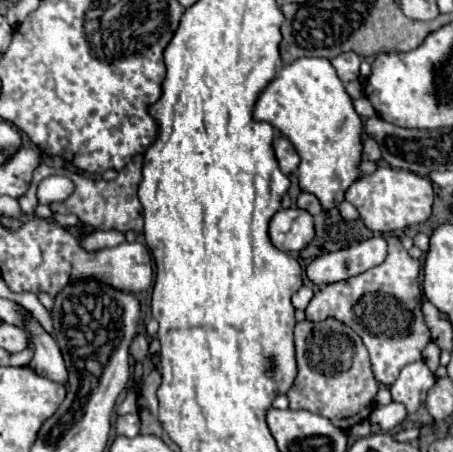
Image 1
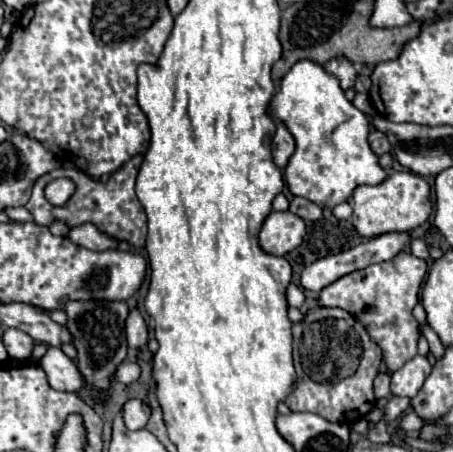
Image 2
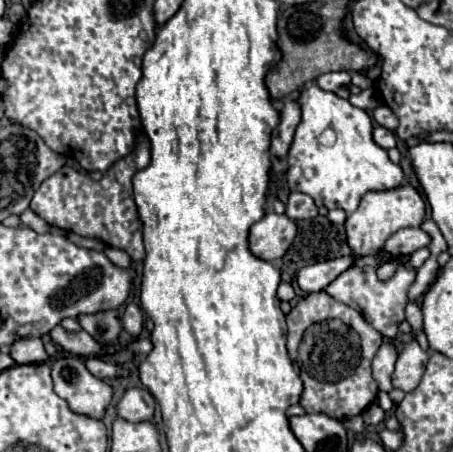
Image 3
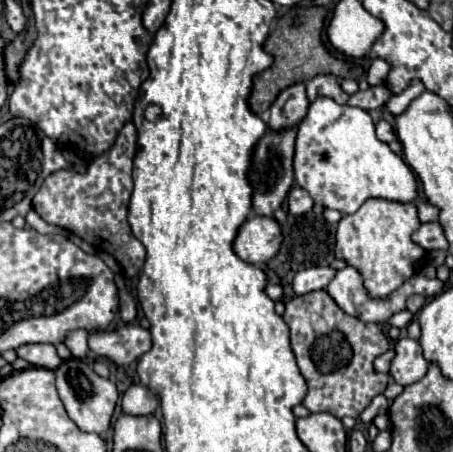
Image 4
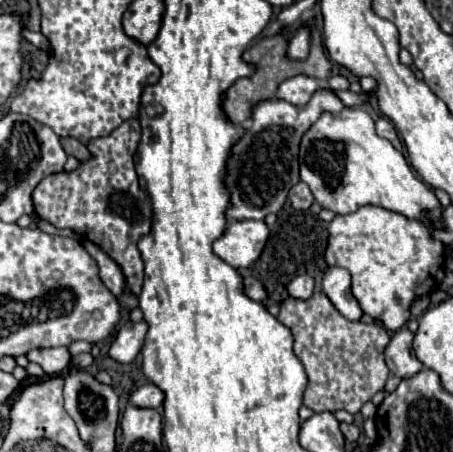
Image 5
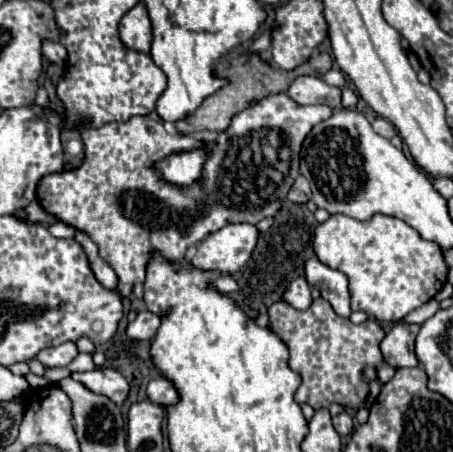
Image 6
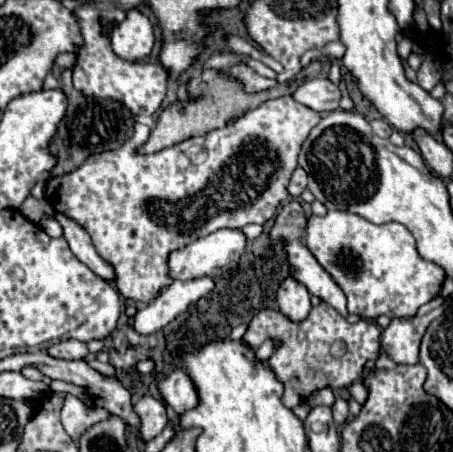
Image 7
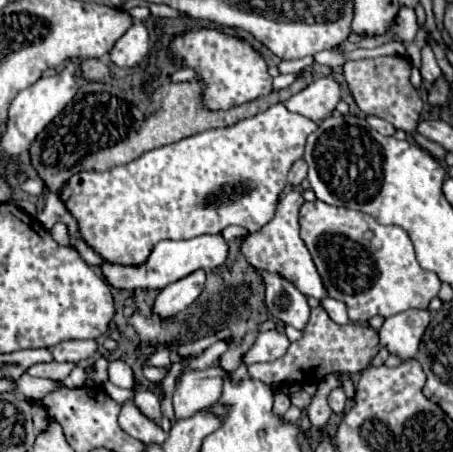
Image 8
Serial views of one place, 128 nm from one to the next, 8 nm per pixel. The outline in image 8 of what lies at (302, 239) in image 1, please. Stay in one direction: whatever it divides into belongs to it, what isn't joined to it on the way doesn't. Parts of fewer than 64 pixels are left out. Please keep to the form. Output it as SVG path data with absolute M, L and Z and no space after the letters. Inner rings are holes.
M204 234L196 236L192 240L164 240L156 244L152 250L152 256L144 266L118 266L104 262L102 264L102 274L108 280L110 286L120 288L120 290L162 290L164 286L196 272L196 270L214 270L224 266L228 258L228 242L222 238L222 234Z

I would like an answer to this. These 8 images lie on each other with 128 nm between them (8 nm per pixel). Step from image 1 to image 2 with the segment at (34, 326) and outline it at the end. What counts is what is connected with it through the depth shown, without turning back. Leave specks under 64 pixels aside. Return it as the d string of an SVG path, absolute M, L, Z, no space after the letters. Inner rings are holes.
M48 346L46 354L38 360L38 364L46 372L46 378L54 390L78 392L80 388L84 388L84 380L80 380L76 364L60 348Z

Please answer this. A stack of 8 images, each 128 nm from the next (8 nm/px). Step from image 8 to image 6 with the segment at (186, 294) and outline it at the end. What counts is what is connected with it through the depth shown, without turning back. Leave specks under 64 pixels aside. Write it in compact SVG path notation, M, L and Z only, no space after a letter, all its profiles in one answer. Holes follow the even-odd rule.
M218 274L218 276L216 276L216 288L220 288L220 292L224 292L224 294L240 292L238 282L236 282L232 276L228 276L228 274ZM142 310L138 312L136 320L128 324L126 328L126 336L132 340L132 342L144 342L144 340L152 340L152 336L156 334L156 328L160 326L160 316L148 312L148 310Z

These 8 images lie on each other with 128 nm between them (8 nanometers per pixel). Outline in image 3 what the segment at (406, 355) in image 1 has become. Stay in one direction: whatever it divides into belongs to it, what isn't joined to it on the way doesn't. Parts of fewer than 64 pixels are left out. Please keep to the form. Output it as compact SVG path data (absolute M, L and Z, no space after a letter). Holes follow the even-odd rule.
M352 266L352 268L348 268L348 272L342 272L332 284L328 284L326 294L360 310L364 320L372 328L376 328L384 338L394 340L398 334L400 322L404 322L406 294L408 294L408 288L414 282L414 278L416 278L416 270L408 268L408 266L398 266L394 276L388 280L380 280L372 266Z

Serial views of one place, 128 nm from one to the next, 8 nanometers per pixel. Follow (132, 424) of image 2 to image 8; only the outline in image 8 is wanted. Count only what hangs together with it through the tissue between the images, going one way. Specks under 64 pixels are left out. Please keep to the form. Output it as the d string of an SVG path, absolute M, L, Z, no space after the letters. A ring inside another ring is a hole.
M218 366L182 372L174 390L176 418L190 418L196 412L212 406L220 398L222 384L224 370Z

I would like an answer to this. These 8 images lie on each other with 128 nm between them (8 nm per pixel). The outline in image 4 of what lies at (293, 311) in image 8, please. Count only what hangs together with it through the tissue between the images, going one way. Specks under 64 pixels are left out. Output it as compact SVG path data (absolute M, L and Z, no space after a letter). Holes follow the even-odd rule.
M314 266L314 268L300 270L294 276L294 292L298 296L302 296L302 294L308 294L308 292L326 288L328 282L334 278L334 274L336 274L336 270L330 268L330 266Z

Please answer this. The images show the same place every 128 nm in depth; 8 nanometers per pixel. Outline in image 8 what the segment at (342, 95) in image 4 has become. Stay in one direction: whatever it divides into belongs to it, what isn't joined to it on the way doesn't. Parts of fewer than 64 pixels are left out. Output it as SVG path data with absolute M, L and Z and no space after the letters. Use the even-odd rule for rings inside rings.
M282 102L268 110L244 118L228 128L214 128L170 146L156 148L130 164L106 172L78 172L60 190L60 200L76 218L82 238L106 262L122 266L142 266L160 240L188 240L200 234L218 234L226 226L238 224L248 232L258 232L276 212L278 198L286 188L286 174L304 154L306 138L316 130L316 122L290 112Z

